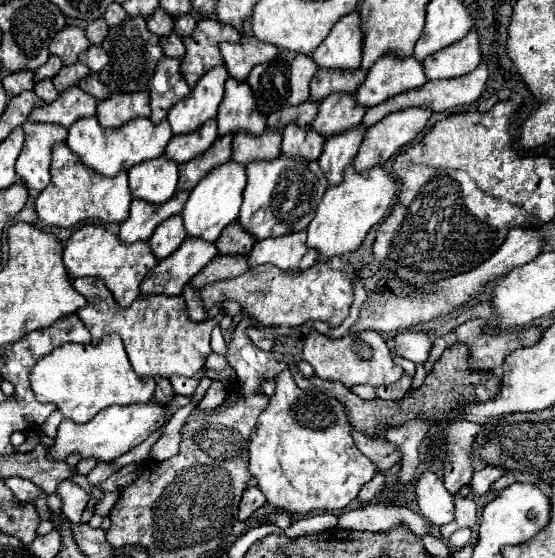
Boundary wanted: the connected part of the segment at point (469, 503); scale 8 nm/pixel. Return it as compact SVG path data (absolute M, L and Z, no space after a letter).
M455 494L453 496L455 500L455 518L453 518L453 522L449 522L449 524L443 524L441 526L441 536L447 540L455 530L459 530L459 528L473 528L475 526L475 520L477 520L477 506L475 506L475 500L473 498L465 498L465 496L459 496L459 494Z

